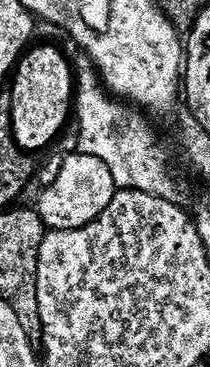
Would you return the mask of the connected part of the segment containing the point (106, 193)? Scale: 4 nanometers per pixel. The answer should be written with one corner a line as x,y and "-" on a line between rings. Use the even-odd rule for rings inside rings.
92,154
67,156
60,162
55,177
40,190
39,201
34,201
33,207
43,219
44,229
64,232
92,224
107,209
116,191
110,170
101,158

